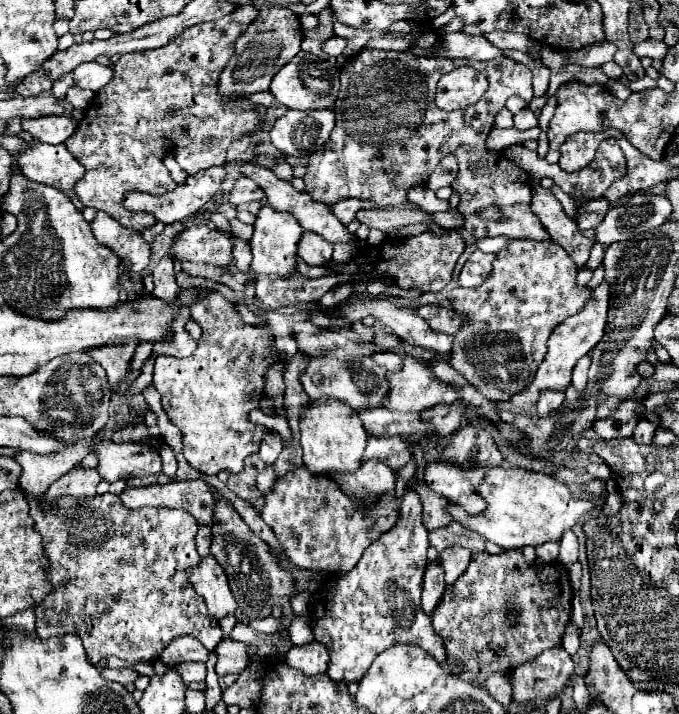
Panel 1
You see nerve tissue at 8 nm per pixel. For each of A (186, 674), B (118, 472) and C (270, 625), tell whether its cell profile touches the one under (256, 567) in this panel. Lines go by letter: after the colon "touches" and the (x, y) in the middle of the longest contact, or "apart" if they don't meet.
A: apart
B: apart
C: touches (260, 618)

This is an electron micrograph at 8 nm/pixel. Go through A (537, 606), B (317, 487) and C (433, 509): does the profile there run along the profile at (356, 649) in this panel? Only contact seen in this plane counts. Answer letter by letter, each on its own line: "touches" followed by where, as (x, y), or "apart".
A: touches (440, 637)
B: touches (371, 543)
C: touches (421, 507)

